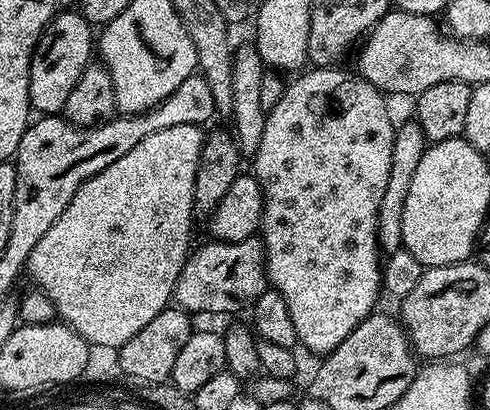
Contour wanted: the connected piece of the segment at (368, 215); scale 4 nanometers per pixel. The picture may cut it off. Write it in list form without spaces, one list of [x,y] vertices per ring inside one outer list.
[[[316,66],[309,70],[304,70],[295,77],[293,84],[289,83],[285,87],[282,98],[278,101],[278,106],[274,106],[274,110],[266,113],[266,130],[262,130],[262,143],[258,146],[258,154],[254,157],[254,175],[256,181],[259,182],[260,188],[264,191],[264,216],[260,219],[260,232],[262,233],[262,243],[264,246],[264,261],[268,267],[268,282],[269,285],[277,292],[282,294],[282,298],[286,302],[286,310],[290,310],[290,322],[294,322],[294,330],[296,331],[297,341],[301,345],[305,344],[312,352],[320,352],[319,354],[327,354],[335,350],[340,343],[346,338],[346,334],[350,334],[350,330],[357,328],[359,324],[373,315],[377,311],[376,299],[382,296],[382,253],[380,251],[380,244],[376,241],[376,227],[378,226],[378,206],[382,206],[382,194],[386,194],[386,181],[390,179],[390,154],[394,150],[394,138],[396,137],[397,125],[392,124],[392,116],[388,113],[388,104],[385,93],[381,92],[379,88],[373,86],[370,82],[366,82],[359,75],[353,74],[351,76],[348,72],[339,72],[336,66]]]

